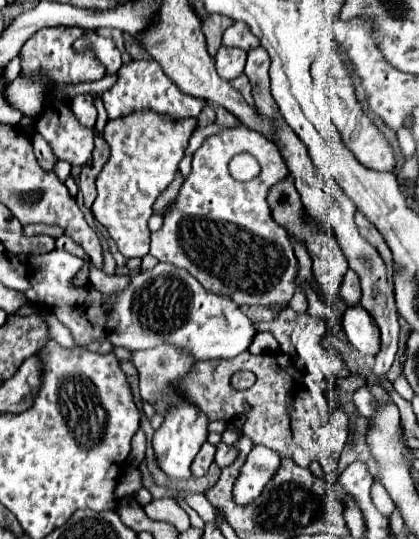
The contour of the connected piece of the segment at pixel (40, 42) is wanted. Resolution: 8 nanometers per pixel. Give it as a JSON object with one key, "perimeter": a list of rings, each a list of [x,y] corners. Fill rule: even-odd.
{"perimeter":[[[54,26],[54,28],[44,28],[38,30],[24,46],[22,46],[22,70],[24,72],[34,72],[34,70],[44,70],[48,78],[52,80],[52,86],[60,84],[72,84],[72,82],[92,82],[97,81],[106,74],[106,68],[102,62],[96,60],[92,52],[80,52],[76,54],[72,50],[74,36],[80,36],[84,30],[76,26]]]}

